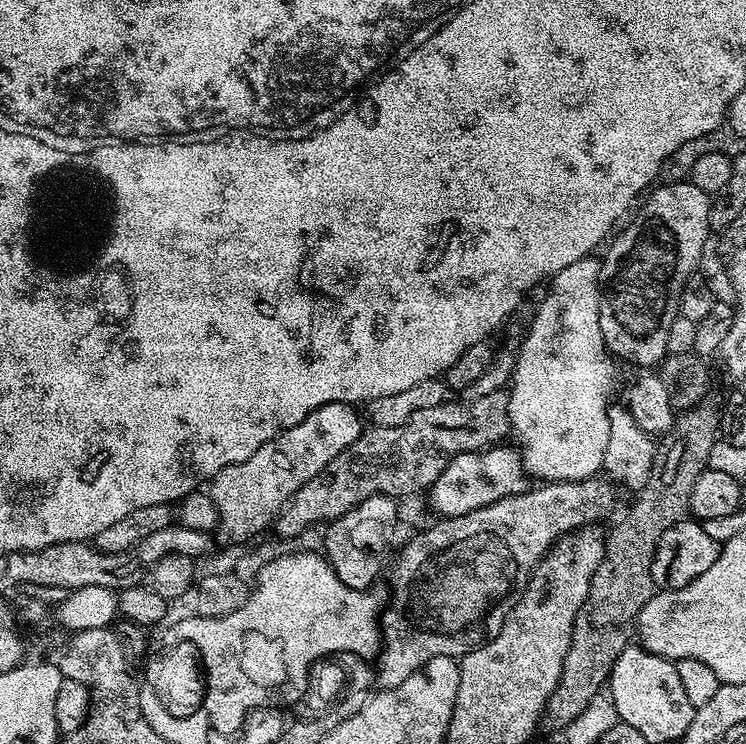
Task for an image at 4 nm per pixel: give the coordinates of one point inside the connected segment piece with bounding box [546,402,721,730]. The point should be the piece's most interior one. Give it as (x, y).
(623, 583)

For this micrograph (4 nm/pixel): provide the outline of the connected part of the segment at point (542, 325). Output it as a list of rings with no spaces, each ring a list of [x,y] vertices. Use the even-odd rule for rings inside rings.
[[[589,258],[579,260],[566,270],[562,270],[552,277],[547,285],[548,293],[544,296],[544,301],[540,304],[540,309],[536,312],[536,317],[532,320],[532,329],[524,336],[524,341],[520,344],[520,353],[515,353],[514,363],[516,369],[512,375],[510,393],[508,395],[508,422],[511,431],[516,432],[516,436],[521,440],[518,444],[520,457],[524,459],[524,470],[529,477],[540,482],[551,482],[553,480],[591,480],[603,469],[604,455],[606,454],[606,442],[610,438],[610,418],[608,410],[612,396],[612,364],[613,357],[610,355],[608,347],[602,338],[602,326],[600,325],[600,260]]]

